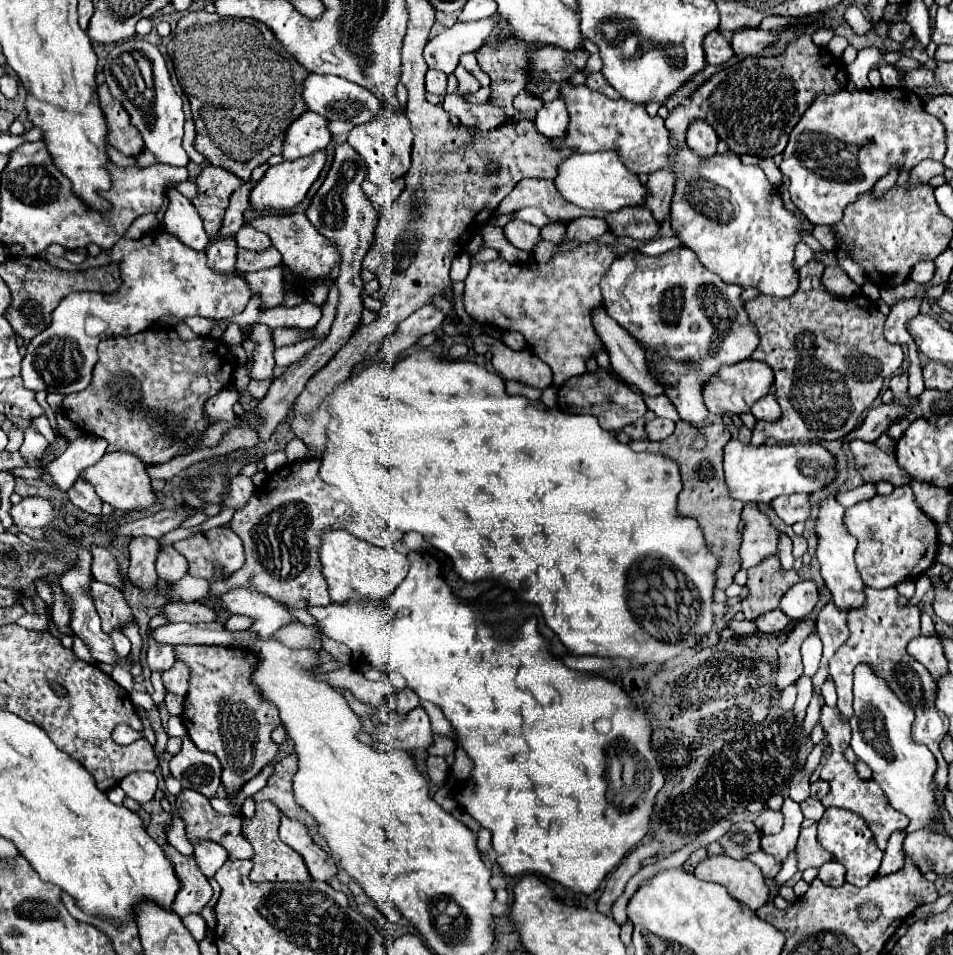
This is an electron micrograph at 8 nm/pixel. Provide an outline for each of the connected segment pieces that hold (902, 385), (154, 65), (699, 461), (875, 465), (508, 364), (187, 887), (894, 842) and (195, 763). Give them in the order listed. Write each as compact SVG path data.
M897 373L893 379L891 379L891 391L895 393L895 397L903 403L903 405L915 405L915 399L913 397L907 397L905 391L907 391L907 373Z
M125 41L107 55L107 61L103 65L103 75L111 95L127 109L131 123L139 129L145 147L161 163L169 163L177 167L187 165L189 157L181 147L183 123L185 123L181 97L175 93L161 51L147 41Z
M681 419L675 423L675 431L671 437L667 437L665 441L659 441L659 443L651 441L647 445L647 449L677 461L679 471L681 471L681 483L683 483L683 491L679 493L679 499L677 499L677 511L683 517L691 517L701 525L701 531L705 533L705 543L709 545L709 551L721 561L721 565L717 565L717 587L725 589L727 585L733 583L733 575L741 567L737 549L741 545L739 523L741 523L743 503L729 499L725 479L723 479L723 447L731 439L729 431L725 429L723 423L707 425L701 431L707 437L707 447L703 451L695 451L691 447L691 441L693 441L697 429Z
M851 441L849 447L851 453L855 455L855 467L865 483L877 483L877 481L889 481L893 485L907 483L907 475L899 469L895 455L883 453L871 443L863 441Z
M501 341L493 343L493 369L507 381L519 381L529 387L547 389L553 383L549 365L529 349L511 351Z
M165 845L163 851L165 851L165 857L173 863L175 875L181 883L181 889L177 891L177 899L173 901L173 911L179 917L187 917L191 913L201 913L201 909L213 897L213 887L209 885L207 877L199 871L193 857L183 857L171 845Z
M895 831L889 837L889 843L887 843L887 849L885 849L885 855L883 855L883 863L881 863L881 869L877 871L877 875L889 875L889 873L893 873L893 871L897 871L905 865L903 839L905 839L903 831Z
M187 735L183 749L169 761L169 769L185 789L193 789L207 799L213 799L221 787L221 763L211 753L199 751Z

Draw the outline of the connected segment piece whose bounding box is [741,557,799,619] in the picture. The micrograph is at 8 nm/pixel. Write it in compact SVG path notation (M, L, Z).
M765 557L759 565L747 571L747 587L749 597L741 601L741 609L745 619L755 619L767 611L779 607L779 599L799 581L797 573L785 573L777 557Z

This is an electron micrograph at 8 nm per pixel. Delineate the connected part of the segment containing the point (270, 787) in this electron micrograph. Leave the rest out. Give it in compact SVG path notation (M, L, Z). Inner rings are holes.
M293 753L293 755L281 759L281 761L275 765L275 769L273 769L267 785L265 785L259 793L253 795L253 797L255 797L253 801L255 801L255 803L257 803L257 801L263 801L263 799L273 801L275 805L279 805L279 809L281 809L287 817L293 817L295 821L303 821L303 825L315 825L313 817L311 817L309 813L305 813L305 811L295 803L295 799L293 799L291 779L293 779L295 771L297 771L297 757L295 757L295 753Z

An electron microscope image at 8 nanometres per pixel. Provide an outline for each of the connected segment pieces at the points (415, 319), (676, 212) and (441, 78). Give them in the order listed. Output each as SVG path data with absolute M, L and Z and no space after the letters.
M425 305L425 309L417 309L417 313L401 321L399 329L393 331L391 337L383 343L377 357L381 361L393 361L399 353L413 347L421 335L437 331L443 325L443 321L445 315L435 305Z
M565 81L561 85L561 99L567 105L569 111L569 127L563 137L549 139L549 145L553 149L573 149L577 153L585 151L615 151L619 155L619 161L635 175L641 173L655 173L657 169L669 169L675 173L675 193L671 201L671 229L675 237L689 247L701 265L705 265L709 271L717 273L723 281L737 283L741 287L755 287L761 293L773 295L773 297L789 297L797 289L797 271L791 267L793 261L793 249L799 241L799 227L805 227L807 231L813 229L813 225L797 211L789 213L775 187L767 181L765 173L757 165L743 165L739 155L733 151L727 151L723 155L715 153L713 157L697 157L687 145L673 147L671 133L665 129L665 123L659 115L651 117L645 111L645 105L637 105L633 101L613 101L587 85L573 85Z
M429 69L427 75L425 75L425 89L427 89L427 93L443 95L445 93L445 87L447 87L447 75L441 73L441 71Z

